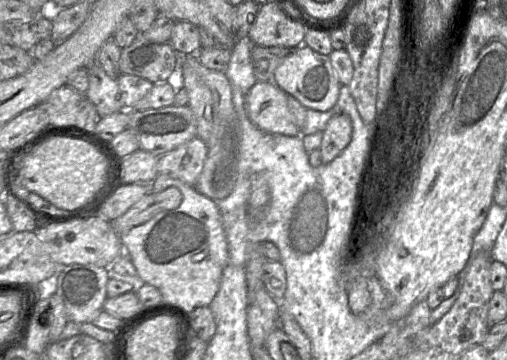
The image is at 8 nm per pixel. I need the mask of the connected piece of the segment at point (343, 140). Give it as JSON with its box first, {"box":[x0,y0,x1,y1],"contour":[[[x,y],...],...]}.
{"box":[320,114,352,164],"contour":[[[346,114],[334,115],[326,124],[320,145],[322,164],[328,164],[349,145],[352,139],[352,122]]]}

